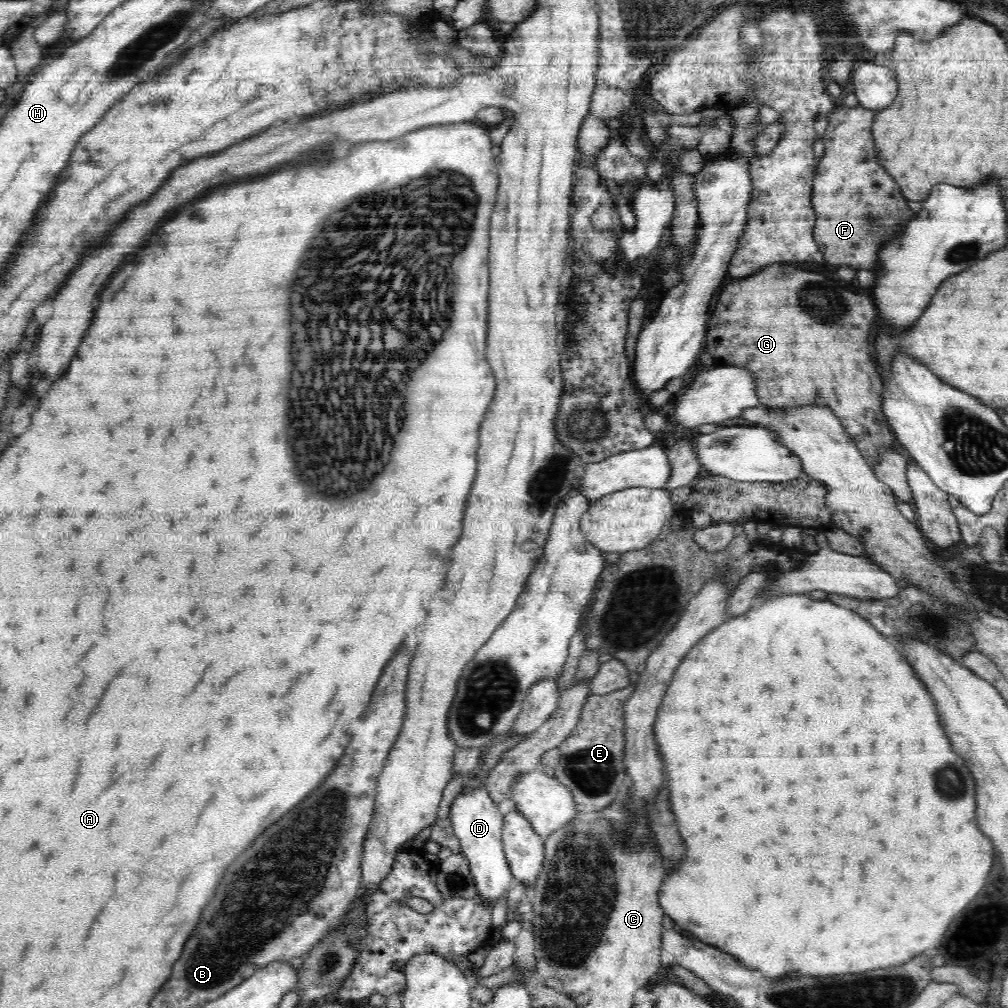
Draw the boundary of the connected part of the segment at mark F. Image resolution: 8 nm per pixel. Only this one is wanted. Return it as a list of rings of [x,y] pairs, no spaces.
[[[858,104],[853,108],[835,106],[828,114],[828,125],[822,139],[825,151],[815,164],[811,203],[816,217],[813,237],[824,256],[823,261],[832,266],[851,266],[856,270],[878,272],[880,248],[900,238],[906,224],[914,218],[908,202],[900,194],[900,188],[878,160],[878,150],[872,140],[872,125],[877,113]]]

